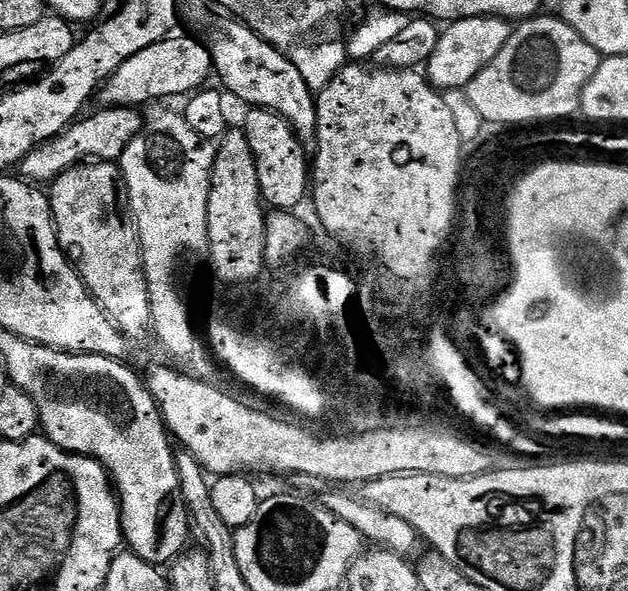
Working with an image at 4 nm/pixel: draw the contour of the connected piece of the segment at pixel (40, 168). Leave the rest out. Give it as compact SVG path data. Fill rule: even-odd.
M103 107L92 117L84 116L63 130L58 137L38 145L21 162L22 176L31 183L50 183L74 165L94 159L99 163L115 163L123 156L129 143L143 130L145 117L135 107ZM87 117L87 118L86 118ZM84 120L84 121L83 121Z

